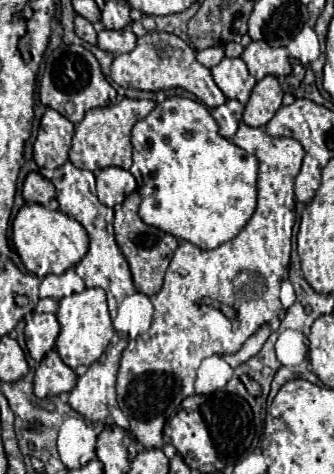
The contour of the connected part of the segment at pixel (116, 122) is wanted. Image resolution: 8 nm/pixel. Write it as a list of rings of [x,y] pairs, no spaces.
[[[124,98],[122,102],[114,106],[104,106],[104,108],[92,108],[86,112],[84,120],[76,124],[76,132],[72,138],[72,148],[70,148],[70,162],[76,168],[84,170],[98,170],[98,168],[108,168],[108,166],[118,166],[130,170],[132,166],[132,144],[130,144],[130,130],[132,126],[140,120],[140,116],[146,116],[154,110],[152,100],[130,100]]]

